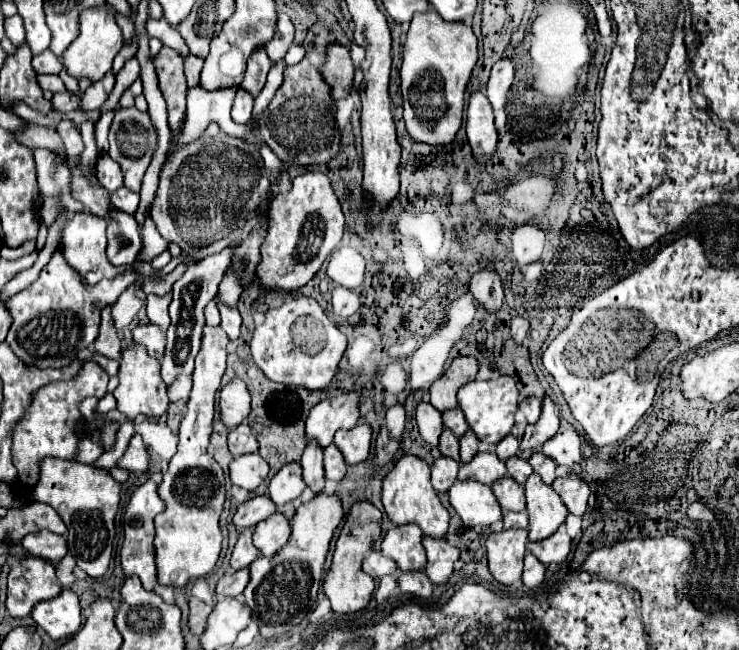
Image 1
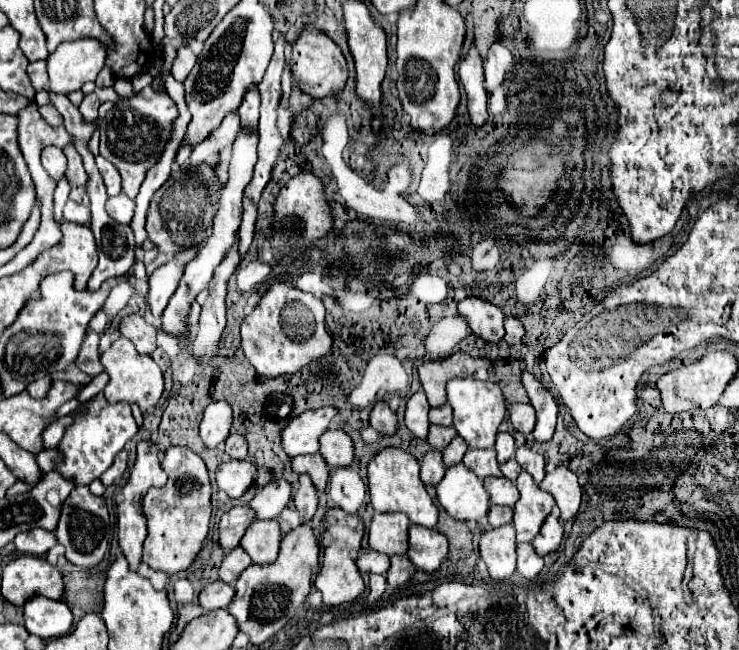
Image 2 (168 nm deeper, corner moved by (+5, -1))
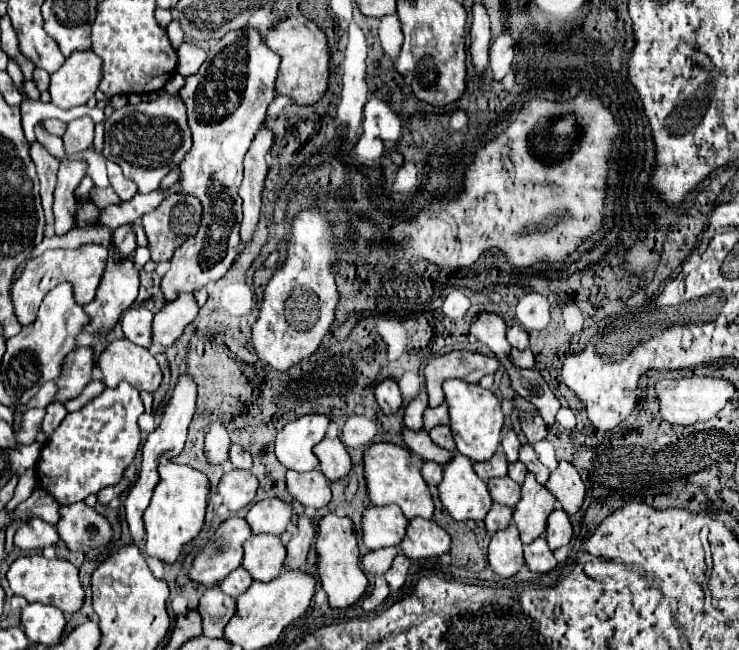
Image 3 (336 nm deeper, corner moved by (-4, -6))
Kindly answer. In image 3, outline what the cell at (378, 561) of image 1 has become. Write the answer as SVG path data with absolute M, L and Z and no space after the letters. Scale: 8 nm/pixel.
M377 548L363 556L363 570L371 574L385 574L391 568L393 558L397 556L397 548Z

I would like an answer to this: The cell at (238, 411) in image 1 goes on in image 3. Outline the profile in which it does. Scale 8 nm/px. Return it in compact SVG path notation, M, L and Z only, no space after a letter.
M221 422L211 424L207 436L205 436L205 446L203 452L207 456L209 464L223 464L229 458L229 434Z

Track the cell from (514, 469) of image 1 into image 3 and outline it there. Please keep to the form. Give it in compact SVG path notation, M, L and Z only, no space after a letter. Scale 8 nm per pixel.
M517 460L517 462L509 464L509 478L513 478L517 484L523 484L525 474L527 474L527 466L523 462Z

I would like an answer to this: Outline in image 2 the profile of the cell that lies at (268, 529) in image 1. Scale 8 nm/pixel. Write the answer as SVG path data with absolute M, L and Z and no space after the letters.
M256 519L246 535L242 537L240 545L252 557L254 563L272 563L280 551L280 523L276 519Z

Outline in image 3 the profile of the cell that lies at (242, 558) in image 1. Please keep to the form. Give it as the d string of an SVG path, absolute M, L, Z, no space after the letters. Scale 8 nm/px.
M237 568L235 572L231 572L221 584L219 584L219 588L227 594L227 596L231 596L231 598L237 598L237 596L241 596L249 586L251 586L251 576L243 570L243 568Z

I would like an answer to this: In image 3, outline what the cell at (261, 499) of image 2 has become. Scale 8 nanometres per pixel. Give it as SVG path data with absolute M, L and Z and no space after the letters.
M267 498L251 506L245 520L251 526L253 534L275 534L281 536L285 526L291 520L291 506L281 502L279 498Z

